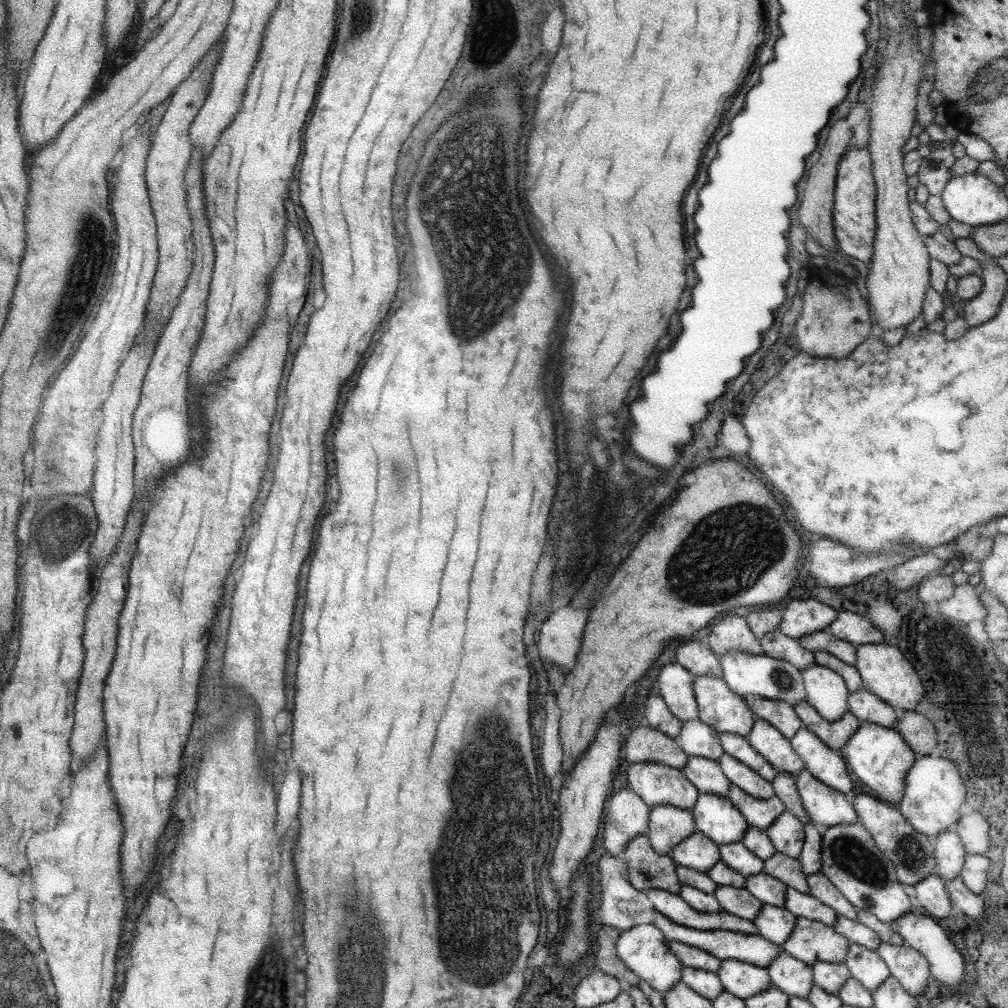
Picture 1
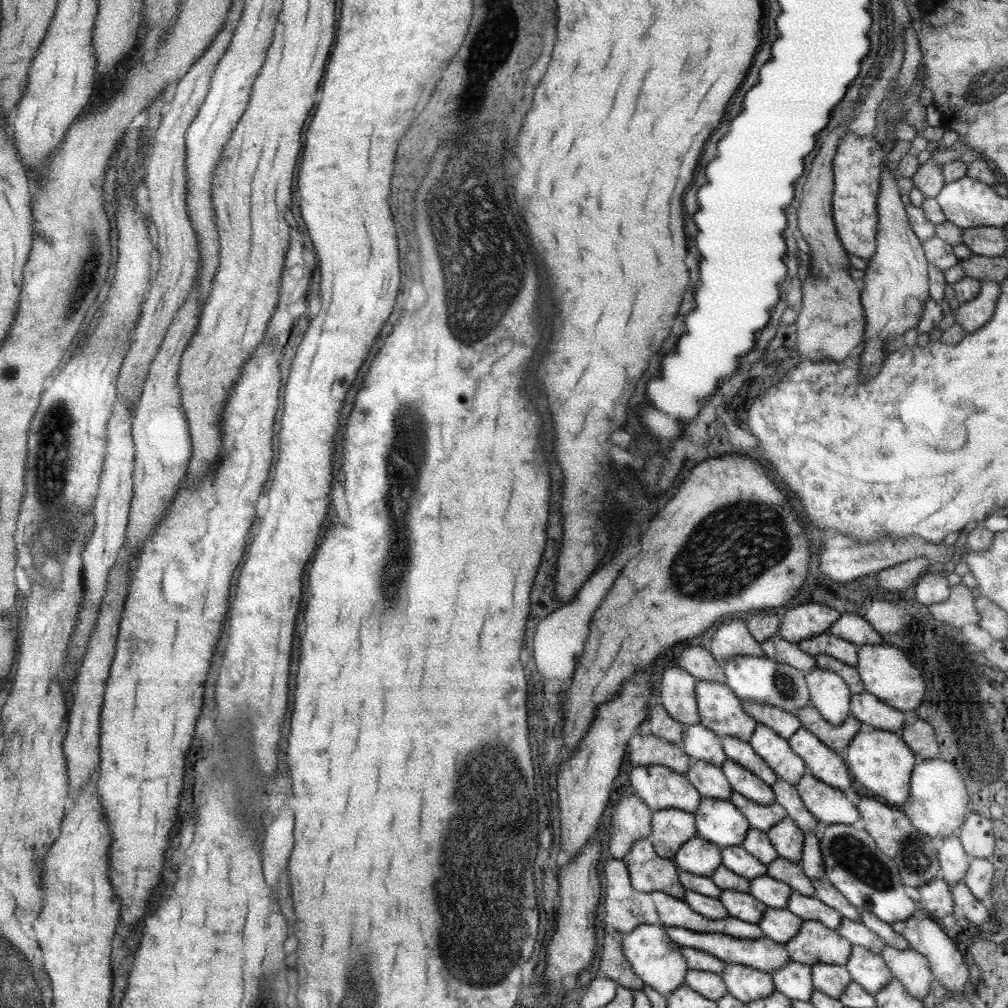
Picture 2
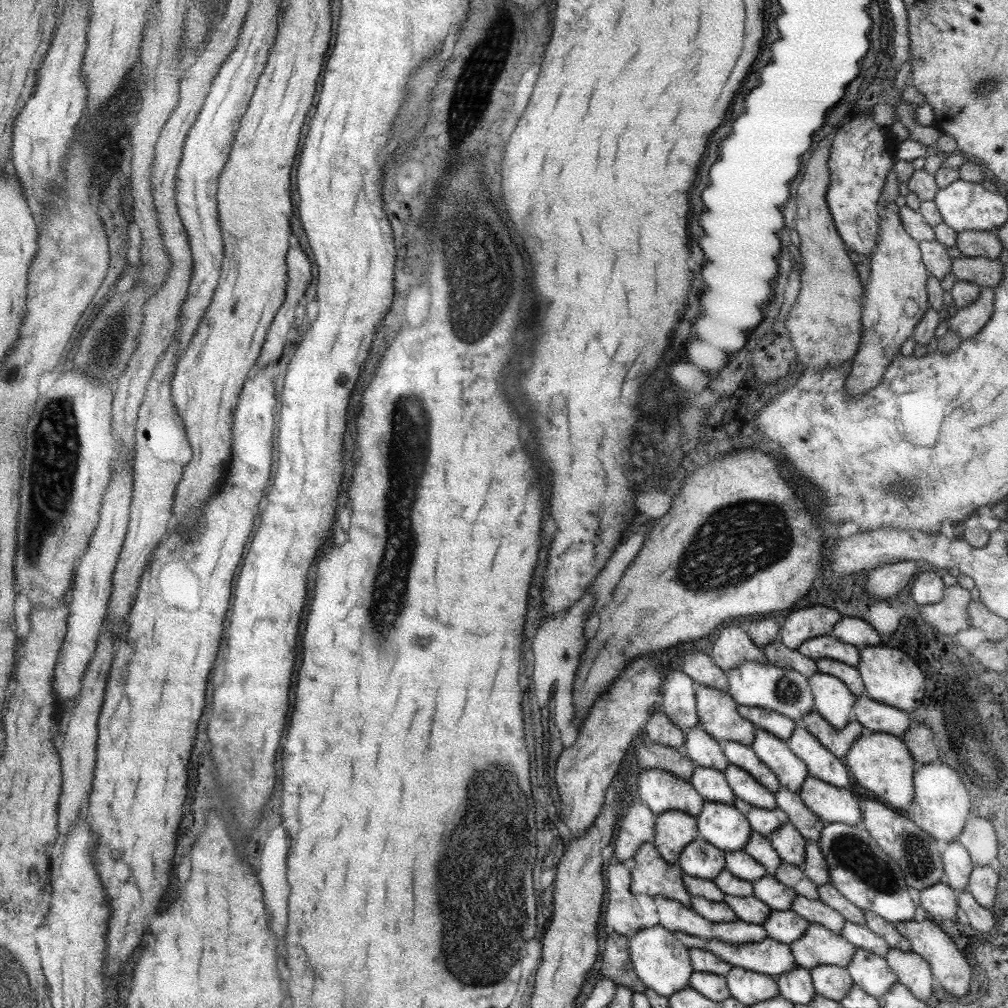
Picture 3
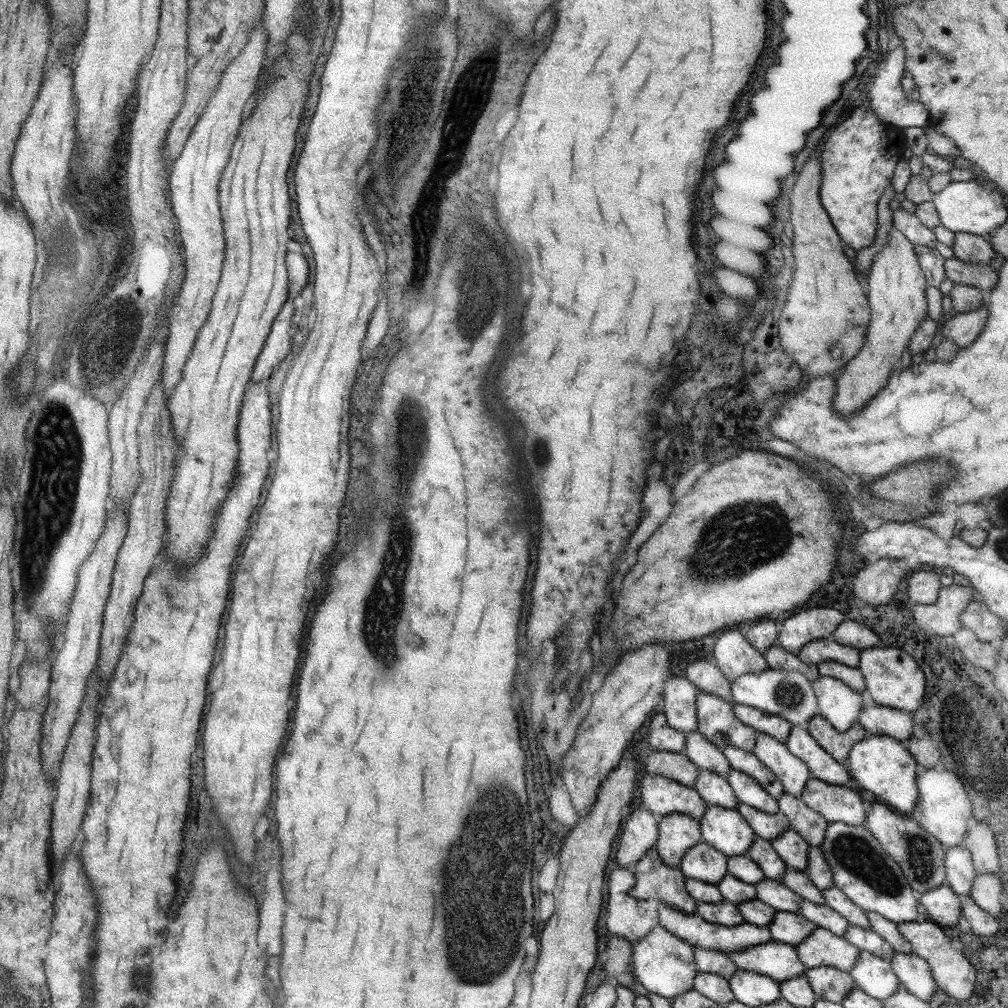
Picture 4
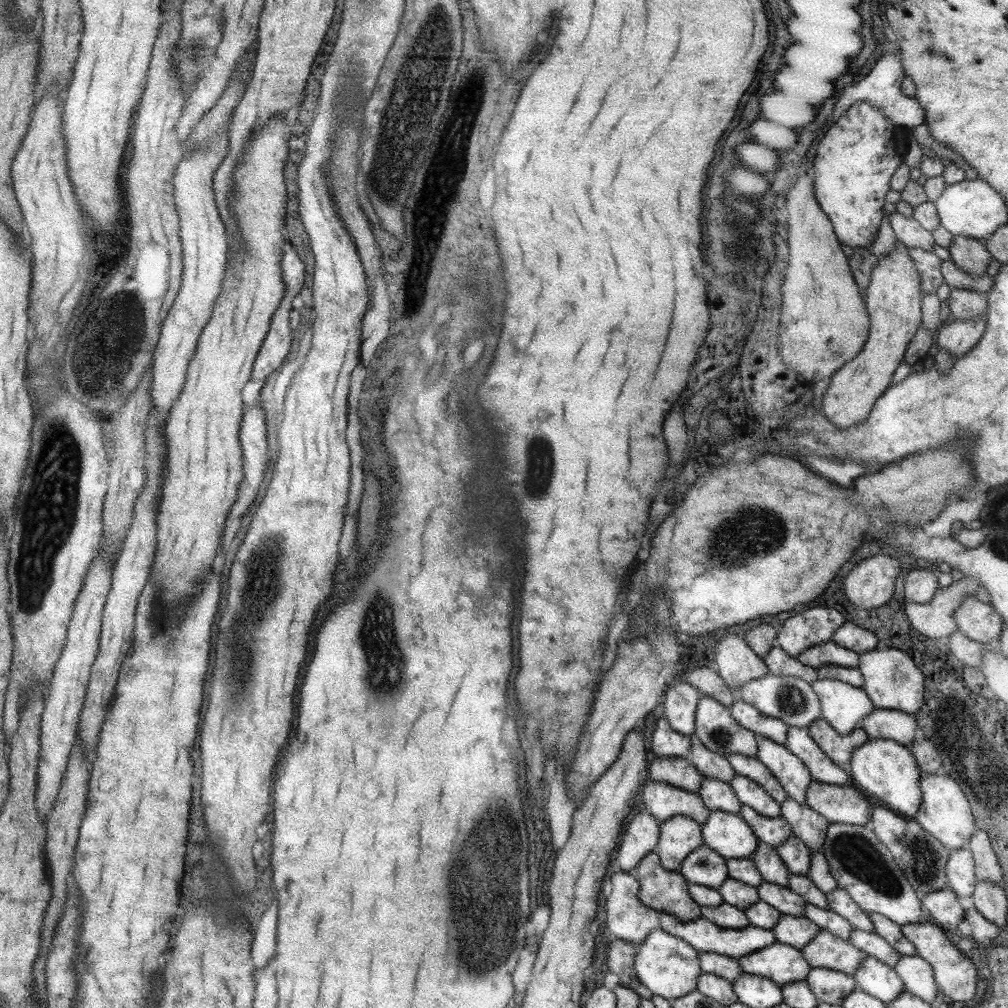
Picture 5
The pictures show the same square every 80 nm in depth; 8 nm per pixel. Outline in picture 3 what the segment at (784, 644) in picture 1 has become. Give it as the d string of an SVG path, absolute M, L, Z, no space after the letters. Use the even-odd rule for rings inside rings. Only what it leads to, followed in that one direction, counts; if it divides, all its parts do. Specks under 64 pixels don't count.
M779 638L763 646L761 650L765 656L766 663L769 665L795 670L807 679L818 672L815 660L807 659L799 654L797 650L789 650L781 644Z

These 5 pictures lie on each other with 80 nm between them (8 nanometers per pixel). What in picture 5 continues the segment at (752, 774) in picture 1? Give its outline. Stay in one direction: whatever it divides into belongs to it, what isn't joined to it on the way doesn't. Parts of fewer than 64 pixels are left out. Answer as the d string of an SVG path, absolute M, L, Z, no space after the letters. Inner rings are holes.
M734 774L729 786L733 789L738 802L741 802L742 806L747 806L757 814L771 818L780 814L779 804L756 782L740 774Z

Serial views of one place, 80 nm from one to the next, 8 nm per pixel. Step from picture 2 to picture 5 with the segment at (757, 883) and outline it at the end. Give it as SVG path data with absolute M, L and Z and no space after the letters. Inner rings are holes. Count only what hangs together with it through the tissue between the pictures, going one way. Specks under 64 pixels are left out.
M762 881L756 887L758 900L769 904L781 914L804 916L805 901L796 892L791 892L787 886L779 886Z

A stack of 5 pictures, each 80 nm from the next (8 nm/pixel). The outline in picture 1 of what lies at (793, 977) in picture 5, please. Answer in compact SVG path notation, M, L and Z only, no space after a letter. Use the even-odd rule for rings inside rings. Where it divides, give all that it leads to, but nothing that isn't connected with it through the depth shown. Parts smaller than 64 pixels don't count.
M653 911L653 926L658 928L667 941L677 941L678 943L693 946L711 954L711 956L721 960L739 960L747 964L753 964L759 968L767 968L768 964L777 957L777 952L782 950L781 945L773 944L765 940L758 934L741 934L740 932L731 932L726 930L702 931L694 928L687 928L681 924L675 924L667 920L660 912Z

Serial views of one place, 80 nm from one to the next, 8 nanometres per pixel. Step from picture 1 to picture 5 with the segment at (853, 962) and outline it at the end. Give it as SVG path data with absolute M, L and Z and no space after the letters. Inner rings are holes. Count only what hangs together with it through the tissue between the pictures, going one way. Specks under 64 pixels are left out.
M865 956L852 977L857 988L885 1004L895 1000L904 991L897 973L872 956Z

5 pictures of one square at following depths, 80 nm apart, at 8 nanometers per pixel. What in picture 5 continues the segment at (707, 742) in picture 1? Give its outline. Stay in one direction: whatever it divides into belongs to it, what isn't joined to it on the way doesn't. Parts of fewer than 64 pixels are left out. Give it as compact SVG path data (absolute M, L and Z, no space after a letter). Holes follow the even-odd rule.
M695 734L689 736L691 741L689 762L702 774L729 784L734 772L726 756L705 748Z

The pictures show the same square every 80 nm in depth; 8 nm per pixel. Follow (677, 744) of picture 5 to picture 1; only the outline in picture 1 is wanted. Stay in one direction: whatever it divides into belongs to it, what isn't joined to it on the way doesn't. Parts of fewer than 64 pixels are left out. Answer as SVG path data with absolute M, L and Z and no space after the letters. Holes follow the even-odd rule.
M649 694L644 702L645 711L642 721L645 726L656 729L664 733L669 738L677 738L681 729L681 720L675 718L669 710L667 710L664 700L659 697L659 694Z

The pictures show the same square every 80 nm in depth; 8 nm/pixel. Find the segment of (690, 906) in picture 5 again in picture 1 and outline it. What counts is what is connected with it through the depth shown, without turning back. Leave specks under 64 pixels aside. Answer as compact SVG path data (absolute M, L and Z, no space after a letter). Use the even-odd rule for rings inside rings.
M646 833L634 836L621 858L626 864L626 876L631 886L645 891L650 888L679 894L682 884L676 875L676 865L670 855L657 854L649 844Z

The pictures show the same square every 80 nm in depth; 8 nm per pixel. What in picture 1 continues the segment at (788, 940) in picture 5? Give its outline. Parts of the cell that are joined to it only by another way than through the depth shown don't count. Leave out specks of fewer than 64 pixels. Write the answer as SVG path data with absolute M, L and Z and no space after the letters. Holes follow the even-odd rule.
M763 904L752 920L758 935L776 945L782 945L789 938L795 921L796 916L788 910L769 904Z

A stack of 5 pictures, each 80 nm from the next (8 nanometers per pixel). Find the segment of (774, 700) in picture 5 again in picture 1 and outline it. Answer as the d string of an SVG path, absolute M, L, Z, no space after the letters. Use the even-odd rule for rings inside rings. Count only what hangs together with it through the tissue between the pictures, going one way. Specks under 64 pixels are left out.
M729 650L720 658L721 678L730 692L741 696L765 697L779 700L793 706L805 701L804 686L800 671L785 660L777 660L765 655L751 655L737 650Z

